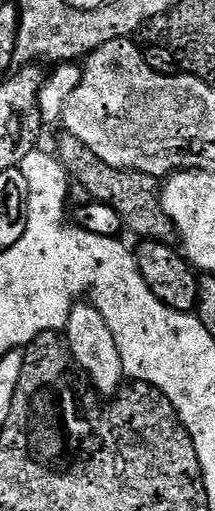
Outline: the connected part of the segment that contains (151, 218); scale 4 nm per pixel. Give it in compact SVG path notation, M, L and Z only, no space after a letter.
M63 135L60 139L57 156L74 184L76 181L88 193L91 201L100 201L102 205L115 208L124 226L128 230L132 229L139 239L170 242L176 236L176 229L163 210L161 185L156 178L144 173L132 173L130 169L109 167L109 163L97 159L97 155L93 155L93 151L89 151L81 139L70 135Z

